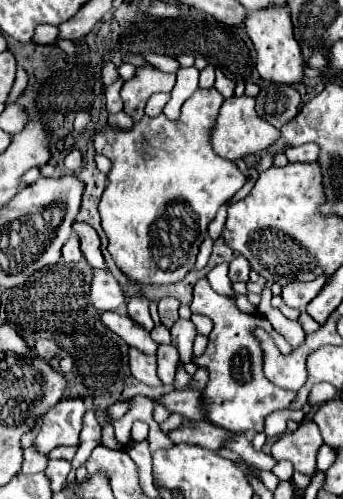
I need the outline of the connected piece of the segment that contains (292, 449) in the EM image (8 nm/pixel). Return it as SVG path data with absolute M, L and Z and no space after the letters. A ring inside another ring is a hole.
M301 420L295 432L283 432L279 440L271 446L271 456L275 460L293 462L297 472L313 474L317 450L323 446L319 428L313 420Z

